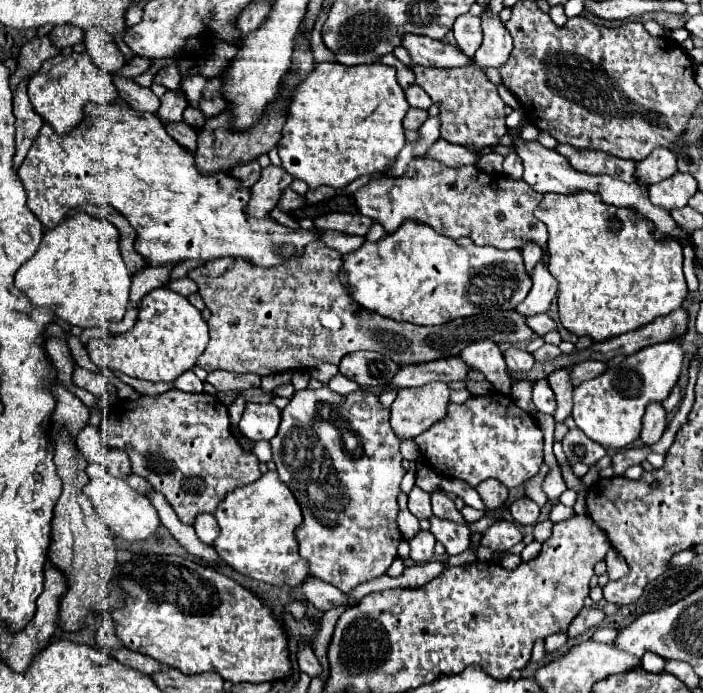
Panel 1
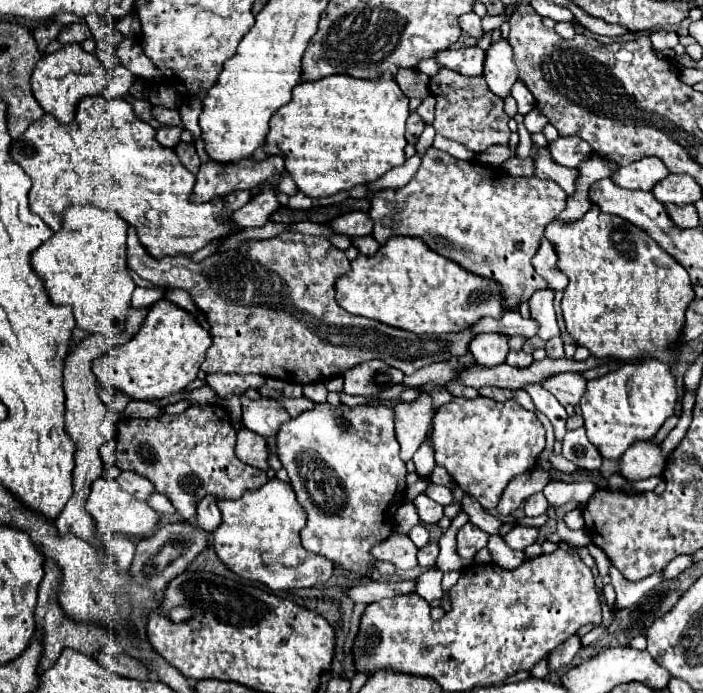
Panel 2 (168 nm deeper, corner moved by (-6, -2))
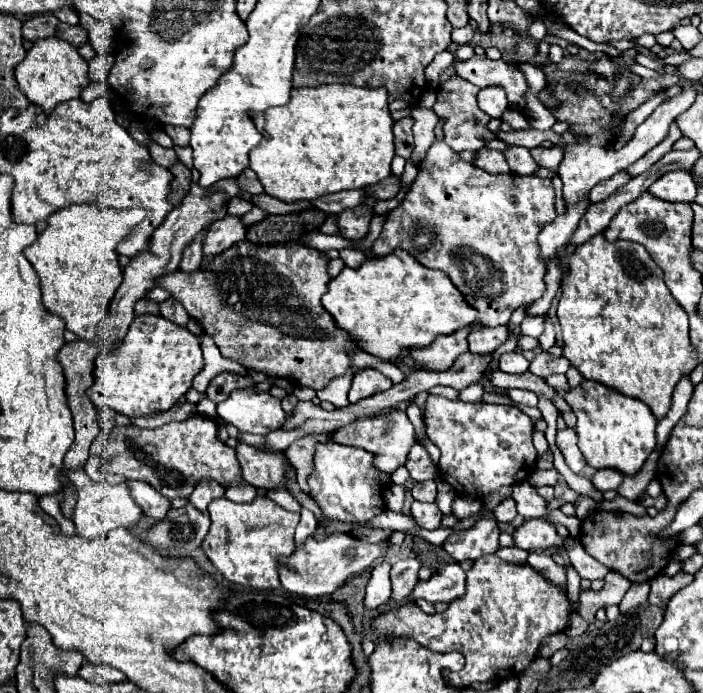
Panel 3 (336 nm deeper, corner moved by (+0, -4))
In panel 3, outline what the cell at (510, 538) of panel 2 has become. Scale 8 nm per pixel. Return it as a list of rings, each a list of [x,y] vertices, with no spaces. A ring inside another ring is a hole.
[[[526,520],[516,532],[514,542],[518,548],[534,552],[534,550],[546,550],[546,548],[564,548],[568,538],[560,538],[556,532],[556,526],[548,520]]]

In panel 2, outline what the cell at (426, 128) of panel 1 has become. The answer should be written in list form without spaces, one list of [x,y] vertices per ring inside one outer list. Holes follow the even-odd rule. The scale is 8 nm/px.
[[[416,152],[402,166],[398,166],[398,170],[390,170],[390,174],[384,174],[380,180],[372,182],[372,190],[402,188],[402,186],[406,186],[406,182],[410,182],[410,178],[416,174],[416,170],[420,168],[420,164],[422,164],[422,154]]]

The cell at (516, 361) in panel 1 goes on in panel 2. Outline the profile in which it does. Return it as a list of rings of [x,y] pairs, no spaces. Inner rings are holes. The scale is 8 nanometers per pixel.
[[[510,350],[508,358],[506,358],[506,364],[510,364],[510,366],[518,366],[518,368],[526,368],[526,366],[530,366],[532,362],[534,362],[532,354],[530,354],[530,352],[524,352],[524,350],[520,350],[520,352]]]

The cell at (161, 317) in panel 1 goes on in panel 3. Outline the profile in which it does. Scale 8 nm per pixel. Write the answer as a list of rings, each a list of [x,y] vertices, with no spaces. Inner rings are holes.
[[[136,316],[122,344],[112,352],[97,356],[94,383],[88,394],[96,406],[110,408],[130,418],[166,412],[192,388],[192,378],[202,366],[200,340],[184,326],[162,316]]]

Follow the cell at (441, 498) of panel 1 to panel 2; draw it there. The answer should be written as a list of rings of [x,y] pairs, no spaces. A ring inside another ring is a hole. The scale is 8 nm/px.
[[[432,484],[432,486],[426,490],[426,494],[428,494],[434,502],[438,502],[438,504],[442,504],[442,506],[448,506],[448,504],[454,502],[452,492],[450,492],[450,488],[446,488],[446,486],[436,486],[436,484]]]

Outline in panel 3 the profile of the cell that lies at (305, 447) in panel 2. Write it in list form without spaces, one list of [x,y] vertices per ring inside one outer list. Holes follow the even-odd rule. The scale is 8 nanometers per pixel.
[[[332,440],[318,444],[316,446],[316,456],[314,456],[314,472],[308,478],[310,484],[310,496],[318,502],[318,506],[322,508],[322,512],[328,518],[334,518],[342,522],[353,524],[365,524],[378,516],[382,510],[386,510],[384,504],[384,490],[378,484],[378,476],[380,472],[376,472],[376,468],[372,468],[372,456],[368,456],[368,452],[362,452],[360,448],[344,448],[344,444],[336,444]]]

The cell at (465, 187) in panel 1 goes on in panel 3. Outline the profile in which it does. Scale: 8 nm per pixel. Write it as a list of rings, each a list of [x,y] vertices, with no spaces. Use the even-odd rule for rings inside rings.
[[[436,140],[418,168],[418,176],[404,200],[388,212],[380,238],[372,244],[376,256],[404,250],[422,266],[444,272],[462,292],[466,302],[478,310],[484,326],[508,324],[512,312],[522,304],[532,304],[544,294],[544,260],[540,258],[538,234],[544,224],[556,218],[554,188],[548,178],[488,174],[452,152],[444,140]]]

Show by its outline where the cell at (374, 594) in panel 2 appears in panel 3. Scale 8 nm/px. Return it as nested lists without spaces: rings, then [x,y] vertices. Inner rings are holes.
[[[442,564],[440,572],[434,574],[426,582],[418,582],[412,598],[424,598],[428,602],[444,602],[450,604],[450,600],[456,600],[460,594],[466,592],[466,572],[460,568],[460,564]]]

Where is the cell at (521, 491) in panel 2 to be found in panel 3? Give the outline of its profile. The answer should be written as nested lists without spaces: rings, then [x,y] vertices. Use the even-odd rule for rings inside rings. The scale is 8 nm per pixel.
[[[506,498],[502,504],[494,508],[494,518],[498,522],[512,522],[516,516],[516,502],[512,498]]]

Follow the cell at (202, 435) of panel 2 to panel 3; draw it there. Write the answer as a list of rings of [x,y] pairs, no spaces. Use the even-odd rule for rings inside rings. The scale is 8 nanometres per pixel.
[[[192,416],[184,422],[170,422],[166,426],[160,428],[152,428],[152,430],[144,430],[138,426],[114,426],[108,432],[108,440],[106,446],[102,450],[102,470],[104,472],[114,472],[114,474],[122,474],[128,480],[142,480],[146,484],[150,484],[152,488],[158,486],[160,494],[174,500],[174,498],[188,498],[190,492],[194,490],[196,482],[202,478],[212,478],[218,480],[220,484],[230,484],[232,480],[240,480],[240,464],[236,460],[236,452],[232,448],[228,448],[226,444],[222,444],[216,438],[216,422],[206,418],[206,416]]]

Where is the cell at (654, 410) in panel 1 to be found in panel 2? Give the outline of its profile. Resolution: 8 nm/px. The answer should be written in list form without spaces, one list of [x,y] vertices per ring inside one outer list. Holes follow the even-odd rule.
[[[652,440],[636,442],[626,450],[620,462],[620,474],[626,480],[642,480],[650,476],[660,476],[664,472],[664,456],[662,446]]]

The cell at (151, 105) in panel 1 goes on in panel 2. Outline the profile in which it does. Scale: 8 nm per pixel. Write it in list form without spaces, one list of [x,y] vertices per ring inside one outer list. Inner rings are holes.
[[[150,106],[150,108],[152,108],[152,116],[154,116],[158,122],[162,122],[162,124],[178,124],[178,126],[182,126],[178,110],[170,110],[170,108],[164,108],[164,106]]]

